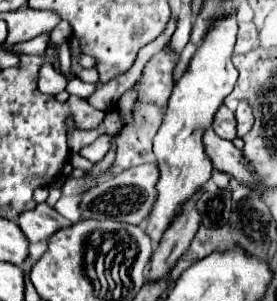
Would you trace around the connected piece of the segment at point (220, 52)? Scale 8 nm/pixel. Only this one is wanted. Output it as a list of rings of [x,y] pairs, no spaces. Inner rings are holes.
[[[226,16],[208,30],[208,36],[196,50],[194,58],[190,60],[190,66],[186,74],[176,82],[172,96],[168,100],[166,116],[162,120],[162,126],[158,134],[154,136],[154,154],[158,158],[160,168],[160,180],[156,184],[156,202],[152,206],[152,212],[148,214],[148,226],[146,234],[160,242],[164,230],[174,222],[174,218],[180,214],[180,208],[184,202],[188,202],[212,176],[212,162],[204,154],[202,146],[202,132],[212,124],[212,118],[222,104],[222,100],[232,92],[238,70],[232,66],[232,50],[236,42],[238,24],[236,18]]]

